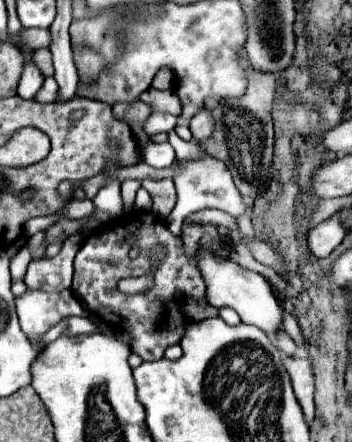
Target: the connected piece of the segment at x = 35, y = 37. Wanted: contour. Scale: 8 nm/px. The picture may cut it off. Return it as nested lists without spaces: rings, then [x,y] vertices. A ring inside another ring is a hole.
[[[23,29],[21,31],[21,43],[29,49],[49,47],[49,43],[51,43],[49,29]]]

